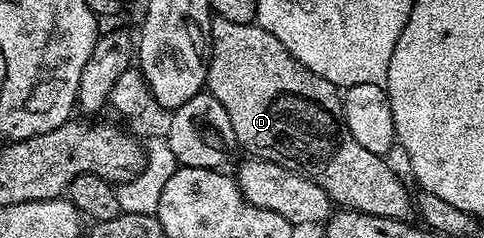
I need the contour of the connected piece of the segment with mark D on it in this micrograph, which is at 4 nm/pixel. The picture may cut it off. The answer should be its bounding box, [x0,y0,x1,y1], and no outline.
[205,18,412,221]

